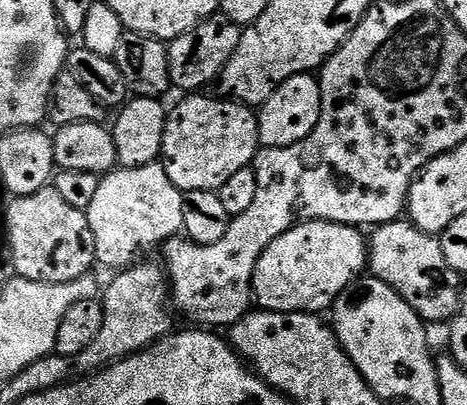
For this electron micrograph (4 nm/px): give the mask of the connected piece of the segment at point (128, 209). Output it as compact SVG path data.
M160 162L150 163L145 166L137 167L117 167L115 170L107 172L106 175L102 176L99 180L99 185L97 187L96 196L90 201L86 213L87 220L90 221L90 228L93 231L94 237L94 251L95 260L102 267L113 267L115 271L119 271L129 267L139 256L137 256L141 251L145 251L155 245L160 246L167 242L168 239L178 236L183 231L184 225L184 209L186 207L186 198L184 192L180 190L179 187L173 185L172 181L169 180L167 168L164 164Z

